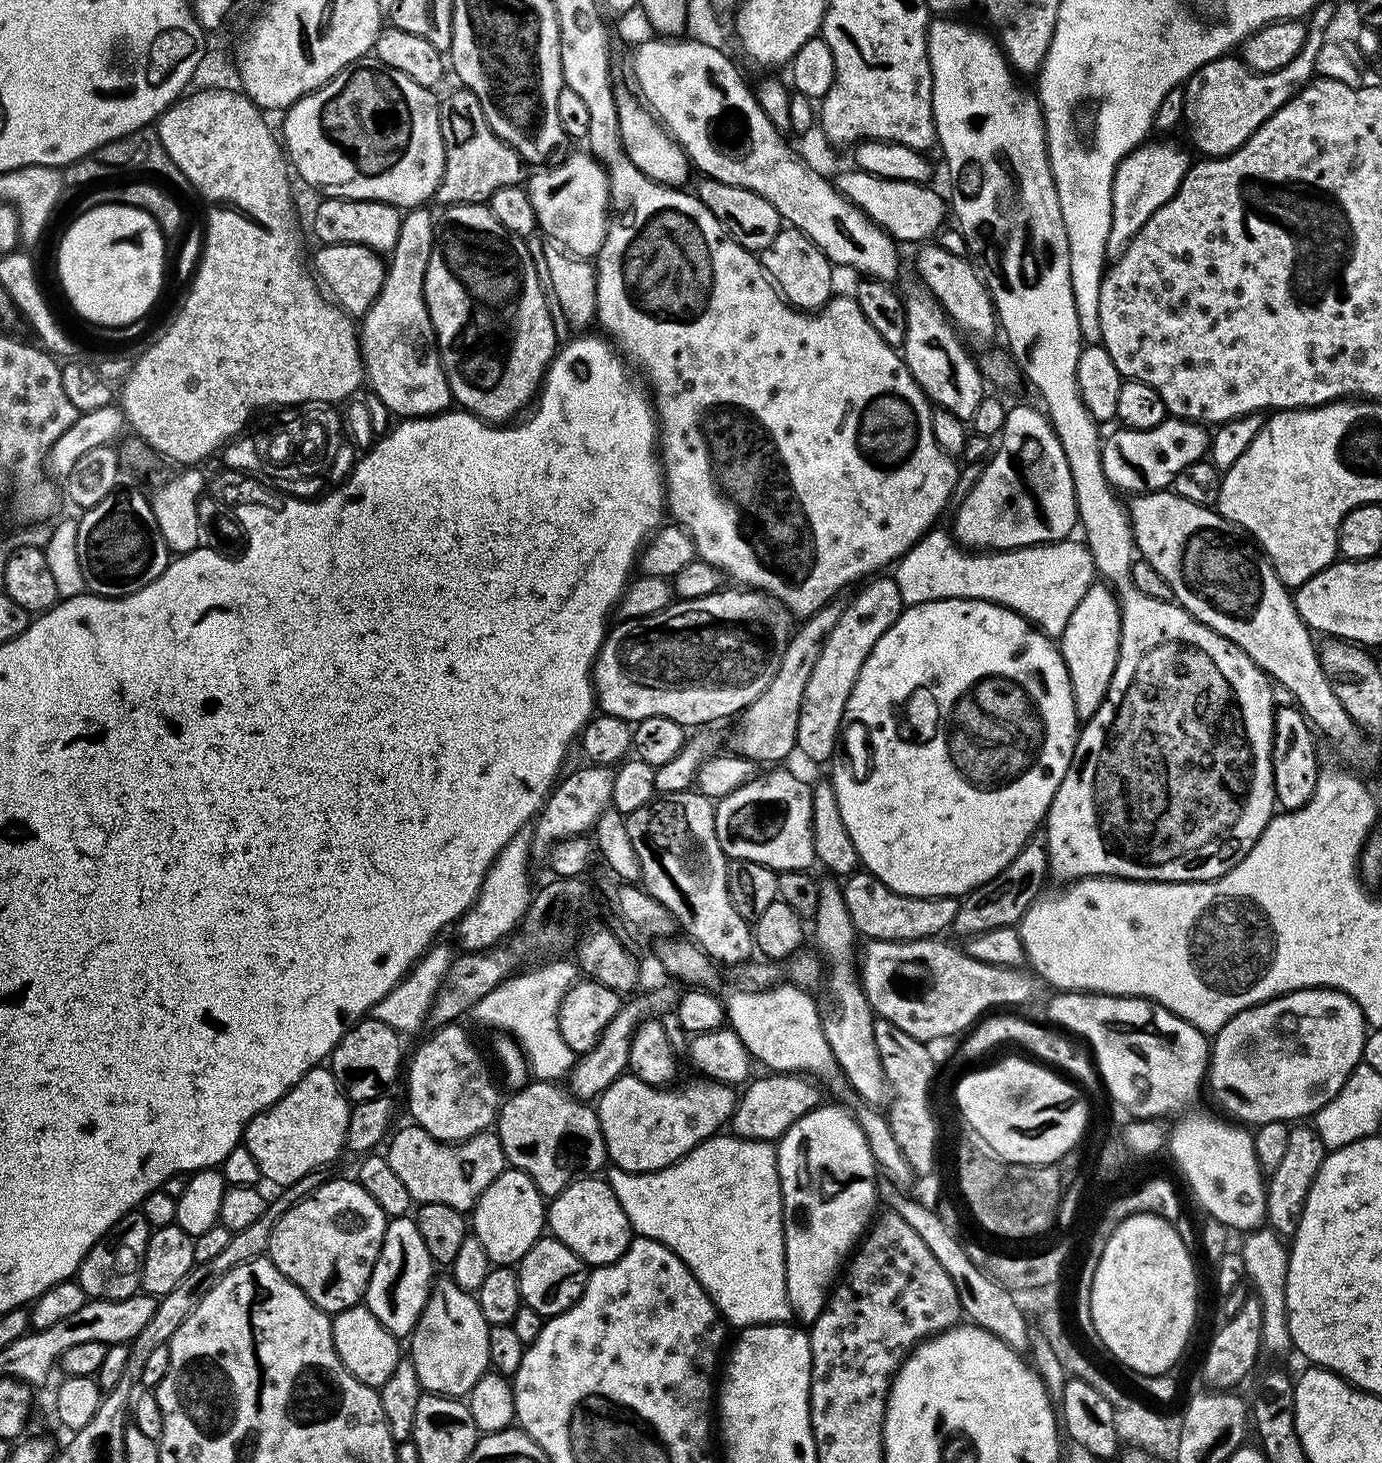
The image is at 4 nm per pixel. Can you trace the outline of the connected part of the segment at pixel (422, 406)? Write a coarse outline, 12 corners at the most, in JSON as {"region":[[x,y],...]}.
{"region":[[428,206],[400,217],[359,321],[370,392],[396,418],[453,407],[430,314]]}

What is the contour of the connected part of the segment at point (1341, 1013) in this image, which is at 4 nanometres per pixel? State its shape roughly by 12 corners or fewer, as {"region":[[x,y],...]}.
{"region":[[1303,988],[1214,1034],[1207,1091],[1244,1126],[1315,1117],[1364,1011]]}

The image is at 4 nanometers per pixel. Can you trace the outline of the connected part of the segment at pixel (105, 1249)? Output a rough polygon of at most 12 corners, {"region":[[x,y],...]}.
{"region":[[128,1212],[86,1254],[78,1282],[93,1300],[141,1291],[152,1227]]}

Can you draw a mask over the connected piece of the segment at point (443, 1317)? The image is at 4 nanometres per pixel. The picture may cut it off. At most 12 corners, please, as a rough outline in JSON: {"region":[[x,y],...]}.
{"region":[[437,1279],[410,1337],[421,1389],[467,1397],[490,1368],[473,1293]]}

